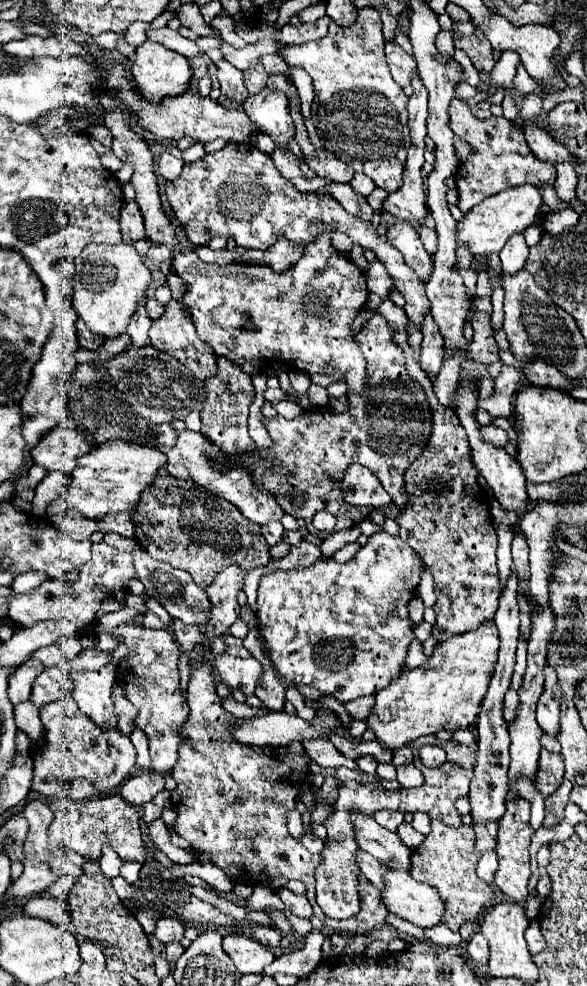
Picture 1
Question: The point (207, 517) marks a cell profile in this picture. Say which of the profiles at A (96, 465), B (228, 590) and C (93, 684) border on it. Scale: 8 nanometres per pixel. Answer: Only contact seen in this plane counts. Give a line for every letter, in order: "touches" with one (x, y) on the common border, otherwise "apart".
A: touches (144, 491)
B: touches (223, 568)
C: apart

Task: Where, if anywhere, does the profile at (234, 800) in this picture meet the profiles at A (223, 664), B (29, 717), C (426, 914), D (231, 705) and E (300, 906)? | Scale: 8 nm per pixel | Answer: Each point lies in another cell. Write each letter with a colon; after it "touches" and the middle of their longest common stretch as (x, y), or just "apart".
A: touches (212, 670)
B: apart
C: touches (383, 902)
D: touches (227, 710)
E: touches (310, 902)

